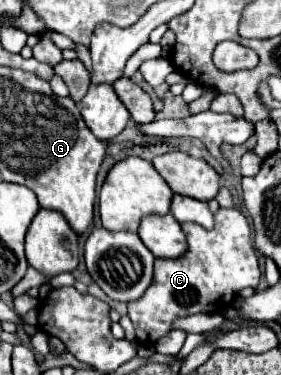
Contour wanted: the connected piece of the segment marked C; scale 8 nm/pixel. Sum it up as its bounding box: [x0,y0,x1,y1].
[128,208,260,346]

